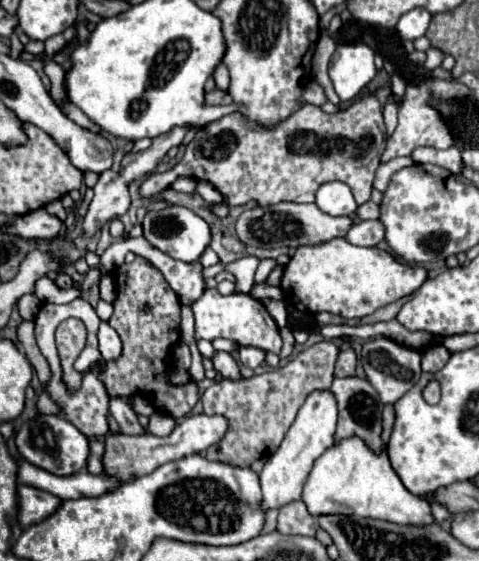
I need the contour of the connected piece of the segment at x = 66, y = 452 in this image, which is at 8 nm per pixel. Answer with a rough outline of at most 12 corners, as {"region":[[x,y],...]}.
{"region":[[36,414],[16,432],[24,460],[58,476],[80,472],[88,438]]}

